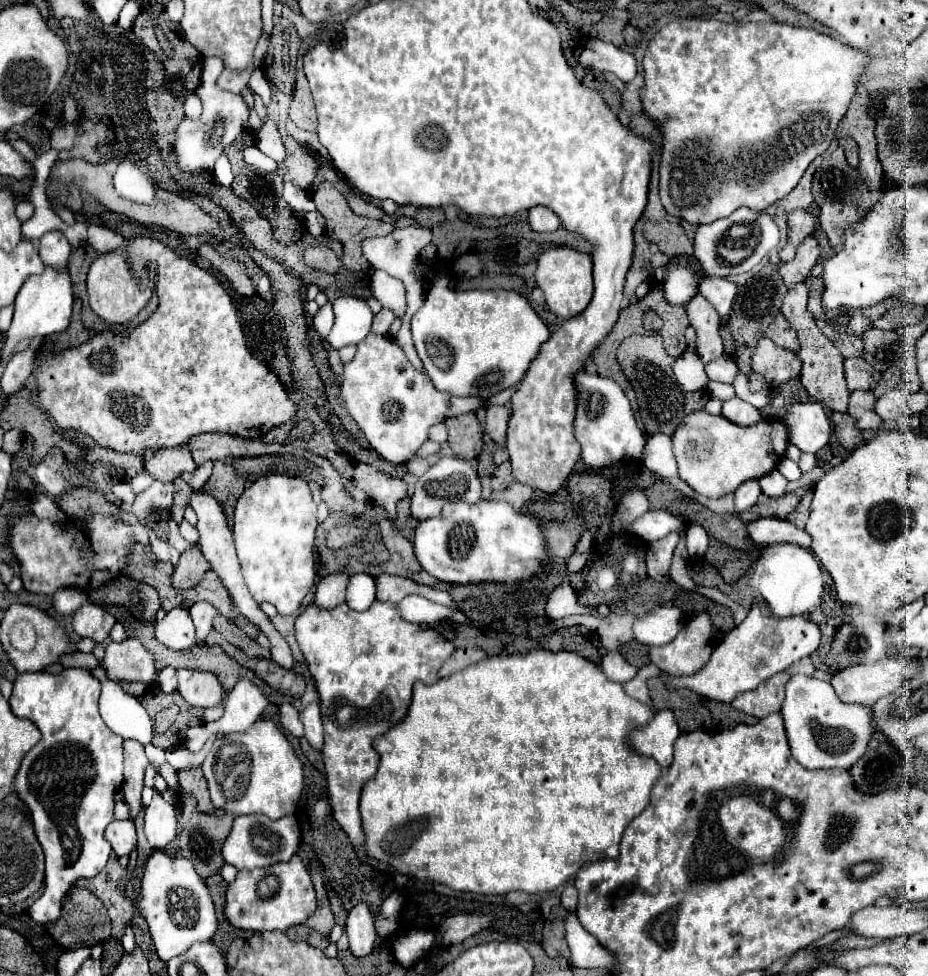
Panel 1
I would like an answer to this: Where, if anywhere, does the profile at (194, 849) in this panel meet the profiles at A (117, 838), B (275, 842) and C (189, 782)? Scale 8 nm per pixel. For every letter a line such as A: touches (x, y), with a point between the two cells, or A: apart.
A: apart
B: touches (224, 841)
C: touches (197, 803)

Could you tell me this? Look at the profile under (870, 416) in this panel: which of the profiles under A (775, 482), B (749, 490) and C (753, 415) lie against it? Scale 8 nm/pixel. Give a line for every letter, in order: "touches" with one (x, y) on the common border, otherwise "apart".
A: apart
B: apart
C: apart

